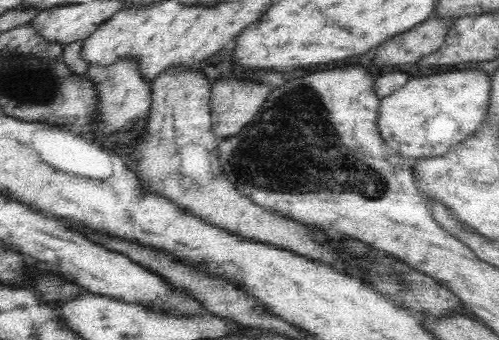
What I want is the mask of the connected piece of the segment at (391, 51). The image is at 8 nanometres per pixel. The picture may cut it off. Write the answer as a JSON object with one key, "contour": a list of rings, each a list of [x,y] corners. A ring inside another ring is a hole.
{"contour":[[[427,18],[415,28],[393,36],[375,48],[370,54],[371,61],[377,66],[417,63],[425,56],[435,53],[445,43],[446,34],[453,22],[453,18]]]}

